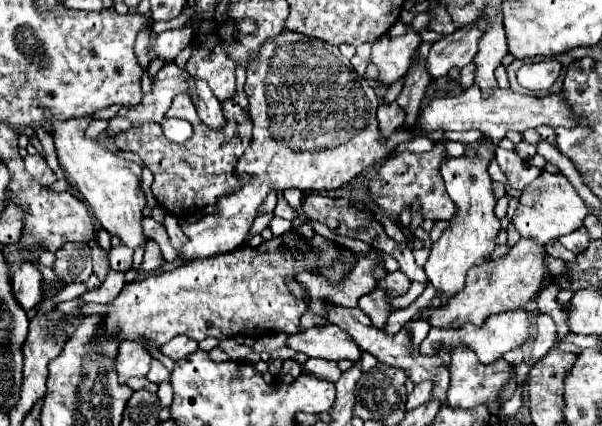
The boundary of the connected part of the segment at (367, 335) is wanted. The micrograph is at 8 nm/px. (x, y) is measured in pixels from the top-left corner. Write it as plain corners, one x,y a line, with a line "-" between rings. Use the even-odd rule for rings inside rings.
327,303
325,307
325,319
327,323
333,323
333,325
339,325
341,329
345,329
351,337
355,337
355,343
369,351
371,355
375,355
381,363
387,363
387,365
395,365
395,367
401,367
407,371
407,377
413,381
413,383
419,383
419,381
427,381
431,379
435,389
433,389
433,397
439,397
439,401
445,403
445,393
447,393
447,387
449,387
449,365
443,363
443,359
439,357
423,357
419,352
419,346
422,340
427,337
431,326
425,320
410,320
409,323
403,325
403,329
395,335
385,335
381,329
375,329
371,325
371,321
365,317
365,313
355,307
355,309
347,309
347,307
339,307
339,305
333,305
333,303

